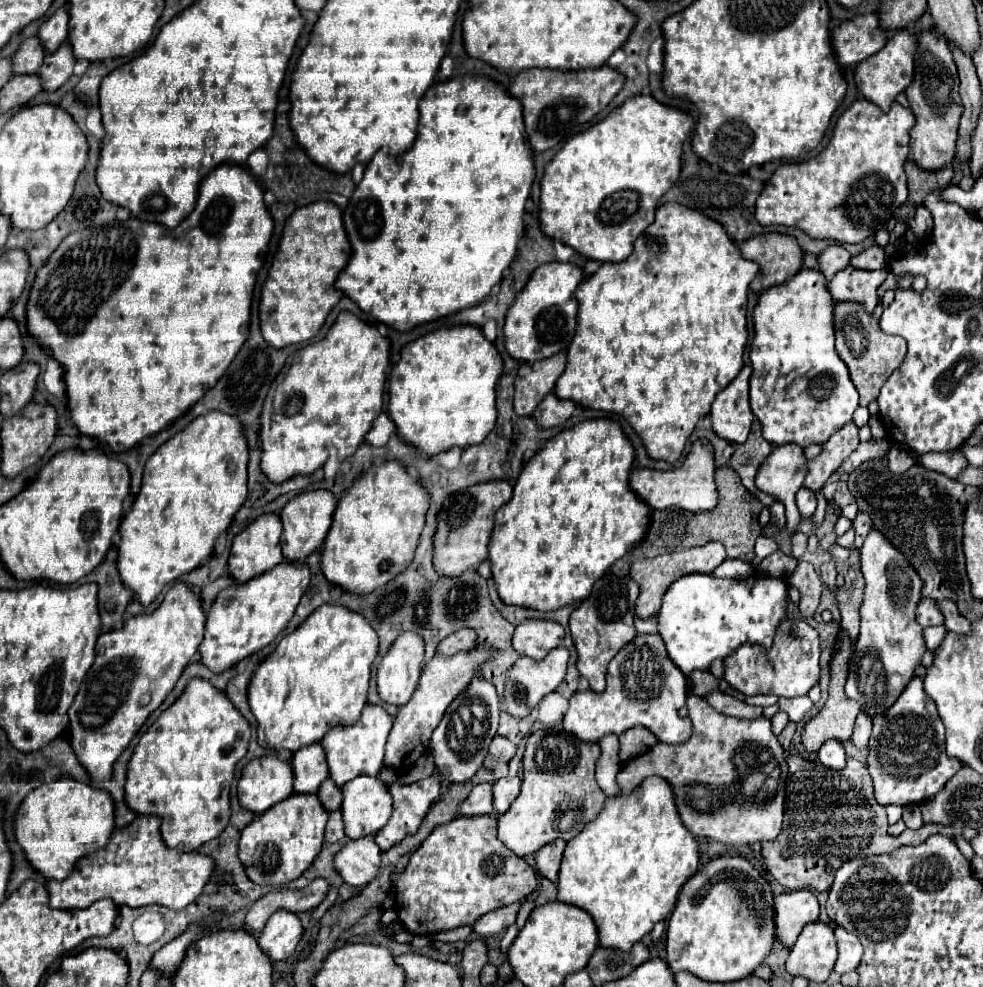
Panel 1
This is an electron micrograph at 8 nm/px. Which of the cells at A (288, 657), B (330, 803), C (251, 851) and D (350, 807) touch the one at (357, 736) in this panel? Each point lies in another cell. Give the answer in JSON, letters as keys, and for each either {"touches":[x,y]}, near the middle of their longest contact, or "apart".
{"A":{"touches":[344,724]},"B":{"touches":[335,781]},"C":"apart","D":{"touches":[359,775]}}

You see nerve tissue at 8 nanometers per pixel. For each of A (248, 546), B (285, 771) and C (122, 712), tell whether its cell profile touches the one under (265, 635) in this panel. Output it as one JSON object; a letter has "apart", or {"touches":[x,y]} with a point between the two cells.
{"A":{"touches":[260,574]},"B":"apart","C":{"touches":[203,633]}}

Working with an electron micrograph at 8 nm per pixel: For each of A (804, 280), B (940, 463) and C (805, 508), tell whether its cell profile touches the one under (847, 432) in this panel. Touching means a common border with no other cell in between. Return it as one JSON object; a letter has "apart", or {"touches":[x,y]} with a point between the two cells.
{"A":{"touches":[836,431]},"B":"apart","C":{"touches":[809,488]}}

